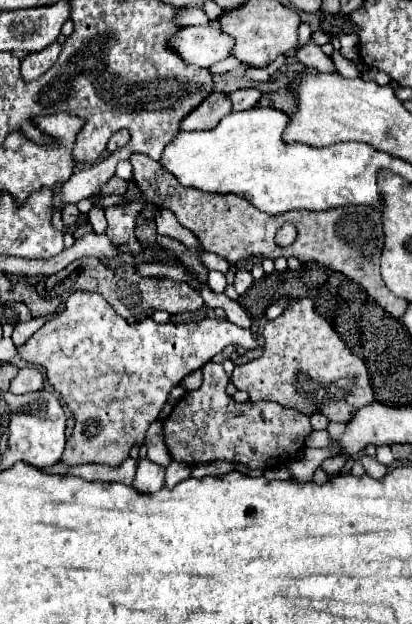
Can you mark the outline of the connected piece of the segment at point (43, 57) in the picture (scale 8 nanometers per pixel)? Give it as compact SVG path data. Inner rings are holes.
M54 42L54 44L50 44L48 48L44 48L44 50L40 50L40 52L26 54L26 56L22 58L22 64L20 64L20 74L22 74L22 78L24 78L26 82L30 82L30 80L40 78L44 72L48 72L48 70L54 66L54 62L58 60L60 48L62 48L62 46L60 46L58 42Z

